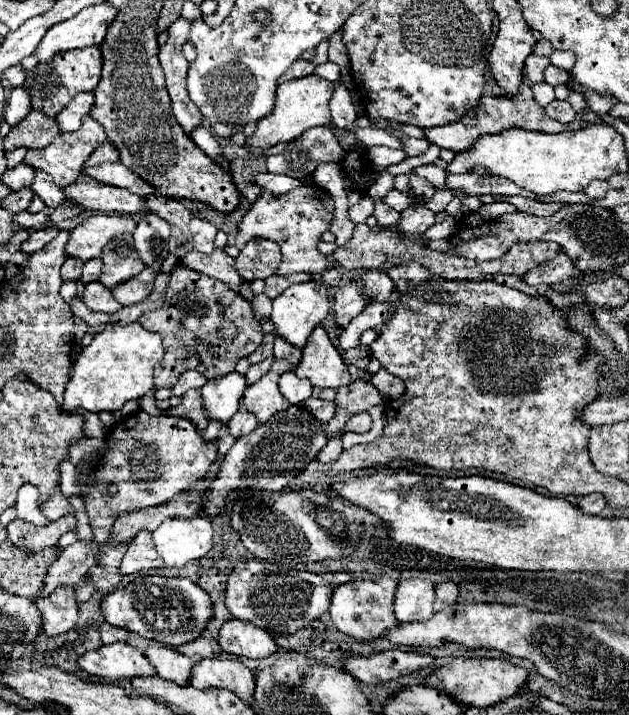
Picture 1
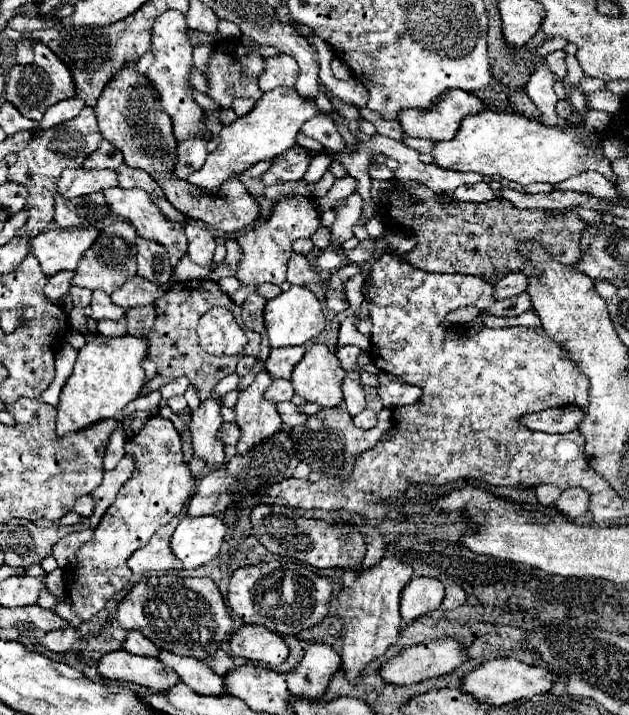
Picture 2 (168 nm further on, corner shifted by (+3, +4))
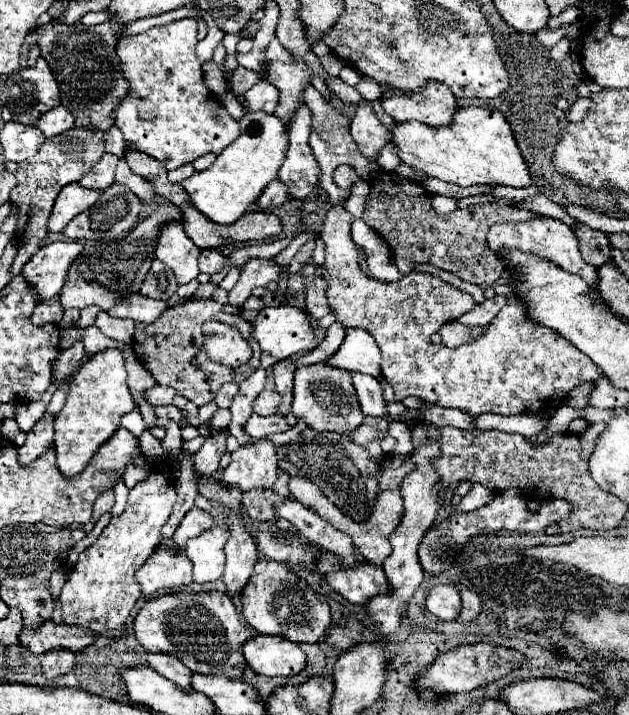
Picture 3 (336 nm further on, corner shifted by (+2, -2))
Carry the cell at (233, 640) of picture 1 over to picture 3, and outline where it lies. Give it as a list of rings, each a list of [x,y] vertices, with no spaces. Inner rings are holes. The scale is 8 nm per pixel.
[[[273,635],[253,637],[245,643],[243,655],[255,673],[267,677],[291,677],[307,665],[307,655],[297,643]]]

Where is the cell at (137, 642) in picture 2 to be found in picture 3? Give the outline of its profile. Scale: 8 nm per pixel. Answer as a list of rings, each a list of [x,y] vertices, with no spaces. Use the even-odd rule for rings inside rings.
[[[147,653],[147,657],[149,657],[149,667],[155,669],[159,675],[167,677],[169,681],[177,683],[183,689],[191,689],[193,671],[189,671],[177,657],[163,653]]]

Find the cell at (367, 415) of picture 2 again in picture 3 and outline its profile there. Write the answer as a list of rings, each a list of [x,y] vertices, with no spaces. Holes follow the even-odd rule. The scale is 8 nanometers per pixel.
[[[363,423],[361,427],[357,427],[357,431],[353,431],[353,433],[349,435],[349,439],[351,439],[353,443],[357,443],[357,445],[367,445],[369,441],[377,439],[377,435],[379,435],[377,427],[373,427],[373,425],[367,425],[367,423]]]

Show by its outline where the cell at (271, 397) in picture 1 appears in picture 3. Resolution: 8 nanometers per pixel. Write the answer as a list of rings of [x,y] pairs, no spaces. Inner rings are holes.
[[[261,439],[261,441],[253,441],[253,445],[241,447],[239,451],[231,453],[231,465],[227,469],[223,469],[221,473],[221,485],[235,485],[241,491],[251,491],[257,487],[273,487],[273,483],[277,481],[277,455],[275,455],[275,447],[269,443],[269,439]]]

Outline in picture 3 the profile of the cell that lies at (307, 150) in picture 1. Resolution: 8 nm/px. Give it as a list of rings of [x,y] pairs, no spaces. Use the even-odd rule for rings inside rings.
[[[271,181],[261,193],[261,197],[257,199],[257,205],[261,207],[261,211],[271,211],[283,203],[285,203],[285,187],[279,181]]]

